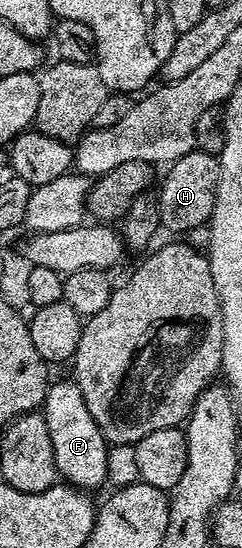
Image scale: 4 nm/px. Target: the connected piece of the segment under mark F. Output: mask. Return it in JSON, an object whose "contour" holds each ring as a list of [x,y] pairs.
{"contour":[[[75,379],[49,383],[48,393],[44,396],[42,415],[49,428],[50,441],[54,450],[54,462],[57,473],[72,487],[81,490],[93,490],[108,479],[109,443],[105,440],[98,422],[94,422],[82,398],[82,390]]]}

